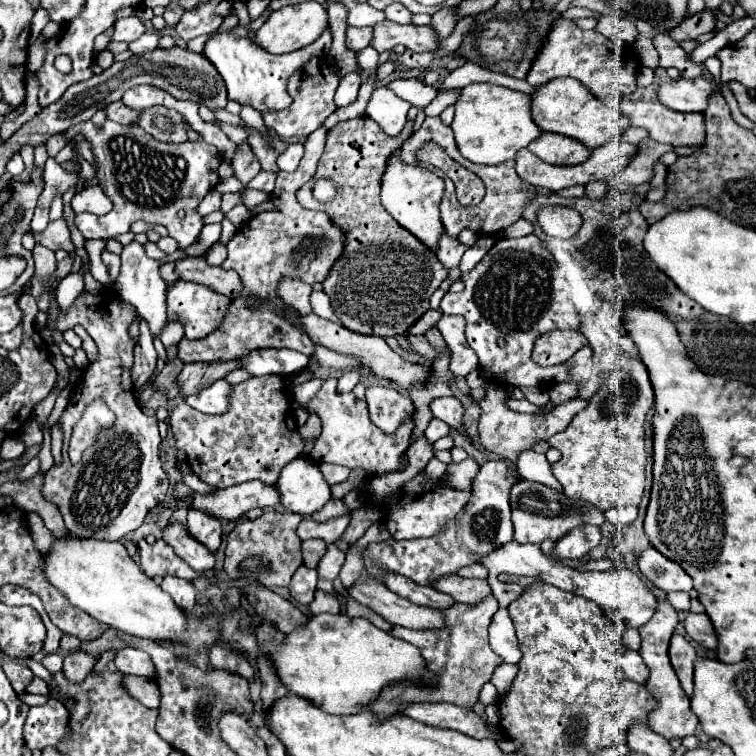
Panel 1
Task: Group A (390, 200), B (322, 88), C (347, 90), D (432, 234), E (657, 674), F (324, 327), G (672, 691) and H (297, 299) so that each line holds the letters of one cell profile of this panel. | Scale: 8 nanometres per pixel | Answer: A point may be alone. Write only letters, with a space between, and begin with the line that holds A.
A D
B
C
E G
F
H

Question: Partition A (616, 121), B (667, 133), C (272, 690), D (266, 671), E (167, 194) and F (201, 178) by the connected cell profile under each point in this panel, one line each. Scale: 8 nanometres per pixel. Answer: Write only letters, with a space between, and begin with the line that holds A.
A
B
C D
E F

